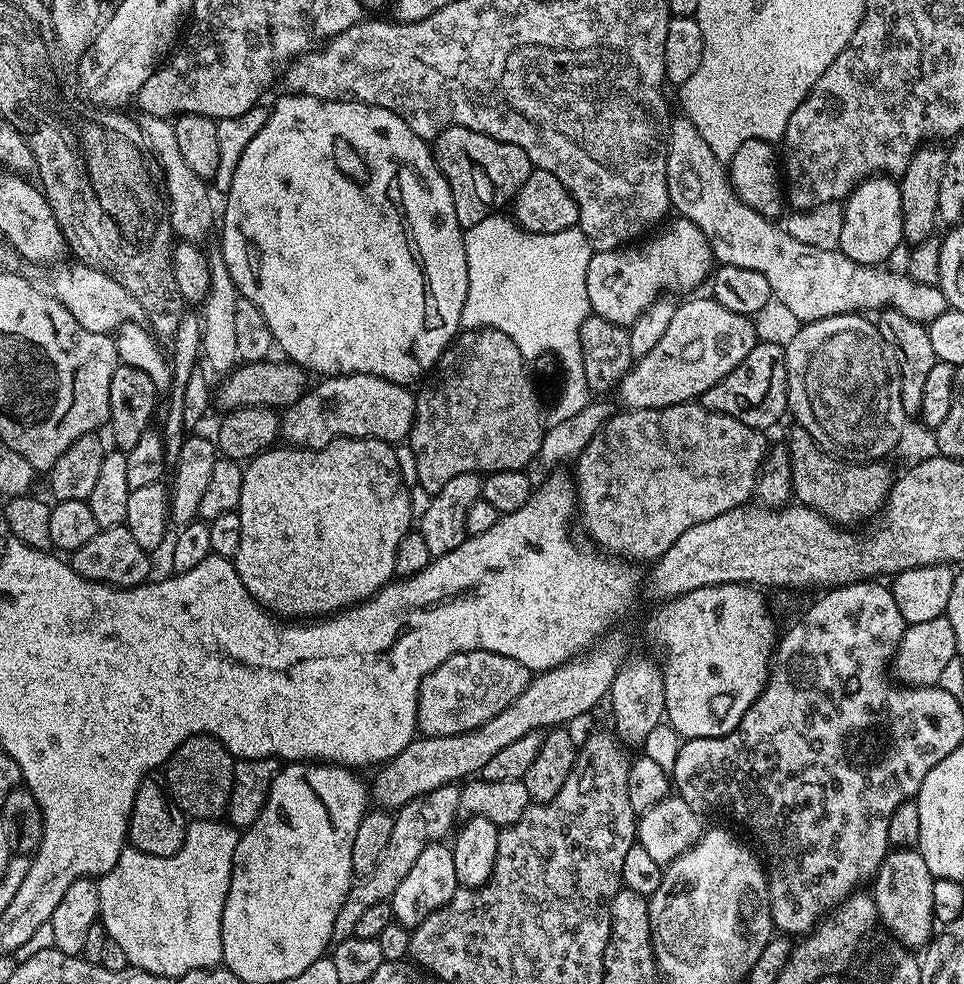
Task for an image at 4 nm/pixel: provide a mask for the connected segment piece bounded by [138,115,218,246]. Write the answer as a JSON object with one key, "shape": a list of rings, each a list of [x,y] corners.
{"shape":[[[141,115],[138,123],[151,159],[162,169],[162,176],[164,172],[162,188],[164,192],[168,191],[166,193],[168,217],[172,223],[173,233],[181,241],[203,245],[205,243],[203,240],[212,232],[212,223],[215,220],[217,223],[218,220],[217,209],[216,212],[212,209],[213,193],[210,191],[209,185],[198,174],[194,174],[194,170],[190,170],[190,166],[186,166],[182,153],[178,151],[178,142],[174,139],[174,123],[171,119],[163,120],[157,116]]]}

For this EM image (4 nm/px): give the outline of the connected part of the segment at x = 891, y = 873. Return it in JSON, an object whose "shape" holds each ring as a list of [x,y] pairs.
{"shape":[[[891,849],[872,880],[872,895],[881,925],[908,948],[927,947],[936,928],[933,916],[933,882],[926,860],[917,849]]]}

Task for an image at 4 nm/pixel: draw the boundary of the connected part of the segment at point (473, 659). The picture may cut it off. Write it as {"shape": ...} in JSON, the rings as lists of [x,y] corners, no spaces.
{"shape":[[[497,652],[454,654],[446,658],[446,662],[442,662],[442,666],[435,668],[422,682],[418,690],[416,727],[426,736],[454,736],[463,732],[475,732],[476,728],[490,722],[498,714],[502,714],[502,710],[506,710],[506,706],[510,706],[510,702],[514,702],[514,698],[518,698],[522,690],[526,690],[529,679],[528,668],[509,656],[500,656]]]}

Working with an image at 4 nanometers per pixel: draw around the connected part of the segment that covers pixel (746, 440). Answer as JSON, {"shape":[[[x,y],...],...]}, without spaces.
{"shape":[[[700,402],[675,404],[665,408],[633,408],[617,411],[601,426],[601,429],[594,434],[594,438],[590,439],[589,444],[581,450],[574,460],[574,464],[576,464],[576,472],[574,471],[576,507],[579,515],[581,517],[584,515],[584,528],[588,531],[589,538],[597,544],[593,545],[601,553],[619,558],[625,562],[640,562],[636,560],[655,562],[662,554],[666,554],[666,550],[670,550],[670,546],[674,546],[678,534],[686,534],[686,530],[690,526],[707,522],[720,514],[725,514],[728,510],[734,510],[735,507],[740,505],[747,505],[753,499],[756,491],[756,481],[766,459],[764,436],[765,433],[761,429],[746,426],[746,422],[738,422],[738,418],[730,418],[721,412],[712,412]]]}

